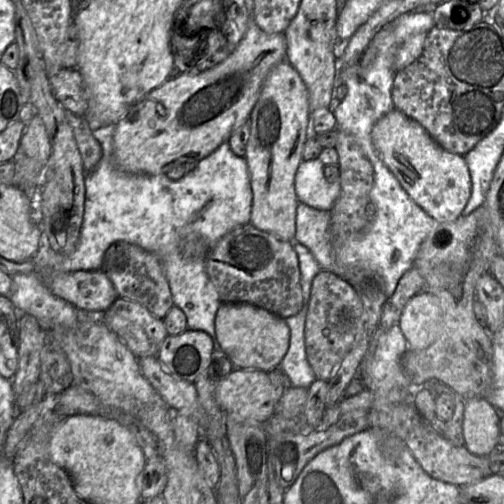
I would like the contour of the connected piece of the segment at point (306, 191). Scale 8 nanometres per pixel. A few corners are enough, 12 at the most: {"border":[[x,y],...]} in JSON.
{"border":[[318,158],[303,160],[295,175],[299,202],[330,211],[339,181],[327,181]]}

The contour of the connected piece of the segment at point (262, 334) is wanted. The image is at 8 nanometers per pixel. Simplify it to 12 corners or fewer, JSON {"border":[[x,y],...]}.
{"border":[[221,303],[217,340],[234,369],[278,368],[285,319]]}

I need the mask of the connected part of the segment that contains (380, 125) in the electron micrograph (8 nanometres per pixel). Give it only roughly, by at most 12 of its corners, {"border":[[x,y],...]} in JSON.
{"border":[[396,108],[371,136],[429,216],[462,215],[472,190],[463,155]]}

